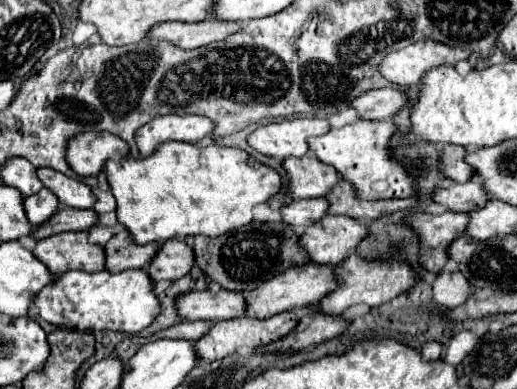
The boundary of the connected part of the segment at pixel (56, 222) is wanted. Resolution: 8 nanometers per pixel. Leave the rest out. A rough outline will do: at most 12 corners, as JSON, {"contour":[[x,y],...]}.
{"contour":[[64,207],[32,235],[44,239],[64,231],[90,231],[94,209]]}

